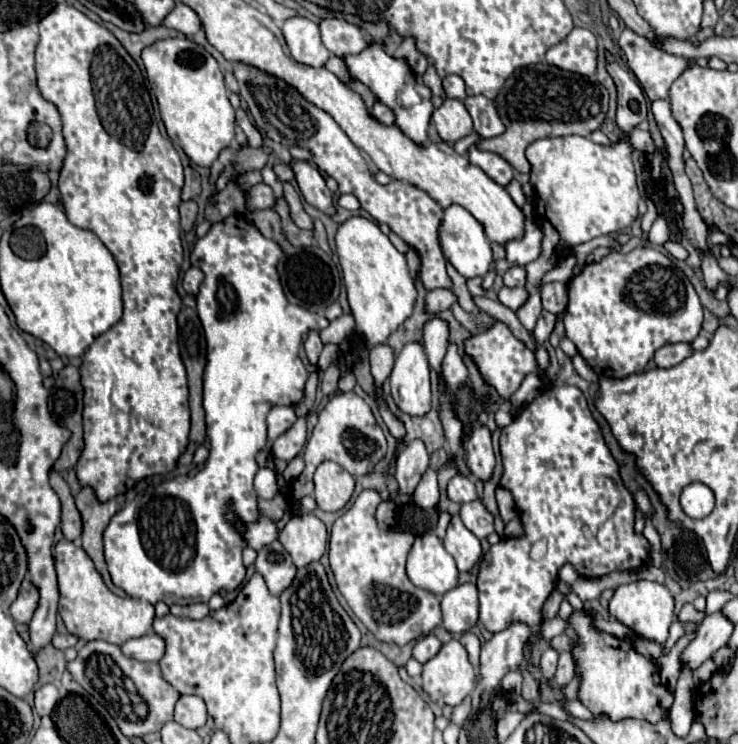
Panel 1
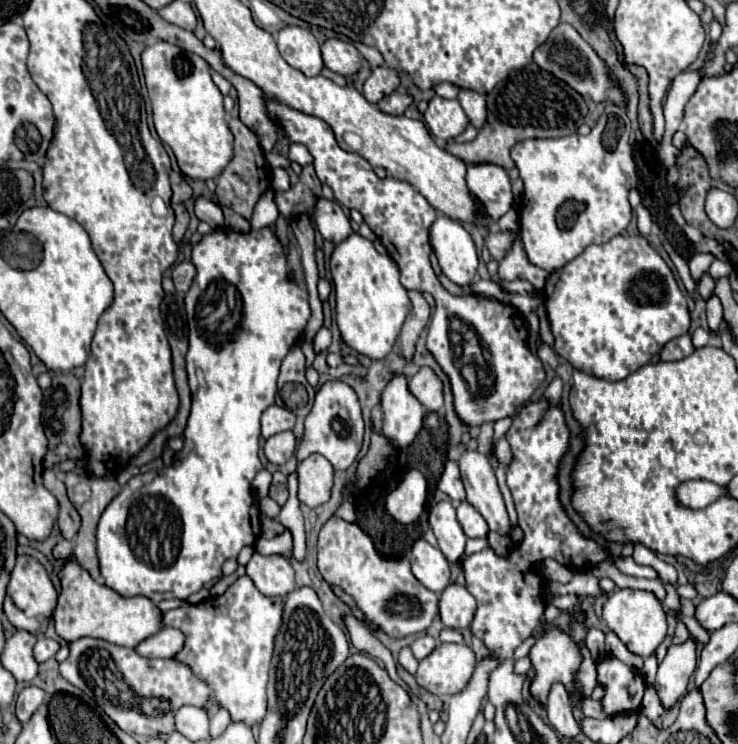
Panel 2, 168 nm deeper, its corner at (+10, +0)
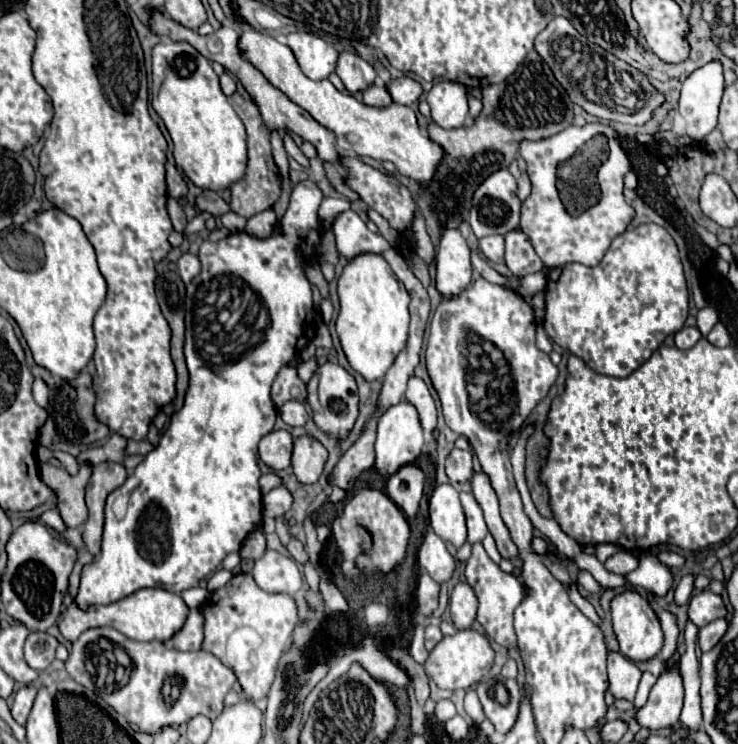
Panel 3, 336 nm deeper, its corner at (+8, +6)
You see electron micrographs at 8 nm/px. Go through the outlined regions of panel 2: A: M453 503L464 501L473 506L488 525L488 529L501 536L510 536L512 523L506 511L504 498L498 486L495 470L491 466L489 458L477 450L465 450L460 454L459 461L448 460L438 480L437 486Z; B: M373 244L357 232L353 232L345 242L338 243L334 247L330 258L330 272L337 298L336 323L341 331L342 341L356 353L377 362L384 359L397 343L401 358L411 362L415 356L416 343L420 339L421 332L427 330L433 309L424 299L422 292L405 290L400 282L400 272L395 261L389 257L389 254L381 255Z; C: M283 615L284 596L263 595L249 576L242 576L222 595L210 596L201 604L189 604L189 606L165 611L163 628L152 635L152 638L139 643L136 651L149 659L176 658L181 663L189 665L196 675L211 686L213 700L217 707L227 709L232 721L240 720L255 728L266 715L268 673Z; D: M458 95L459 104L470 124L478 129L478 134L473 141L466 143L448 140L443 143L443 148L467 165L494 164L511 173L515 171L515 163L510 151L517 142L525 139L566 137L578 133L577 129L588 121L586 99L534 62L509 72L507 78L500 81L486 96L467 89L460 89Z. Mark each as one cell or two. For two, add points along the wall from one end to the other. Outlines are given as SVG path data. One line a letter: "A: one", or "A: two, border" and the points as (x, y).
A: two, border (458, 461), (460, 479), (466, 499)
B: two, border (408, 290), (406, 295), (411, 303), (411, 308), (401, 325), (397, 342)
C: two, border (164, 626), (178, 628), (185, 637), (183, 648), (176, 657)
D: two, border (486, 96), (486, 118), (478, 130)

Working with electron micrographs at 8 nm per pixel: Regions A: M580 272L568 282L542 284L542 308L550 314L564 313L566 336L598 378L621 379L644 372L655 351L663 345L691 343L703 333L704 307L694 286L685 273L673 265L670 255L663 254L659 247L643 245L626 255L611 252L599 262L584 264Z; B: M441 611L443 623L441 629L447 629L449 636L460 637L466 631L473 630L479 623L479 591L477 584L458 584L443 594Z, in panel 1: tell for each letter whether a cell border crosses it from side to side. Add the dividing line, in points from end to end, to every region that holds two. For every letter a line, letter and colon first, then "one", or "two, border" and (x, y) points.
A: two, border (568, 282), (568, 302), (564, 312)
B: one

